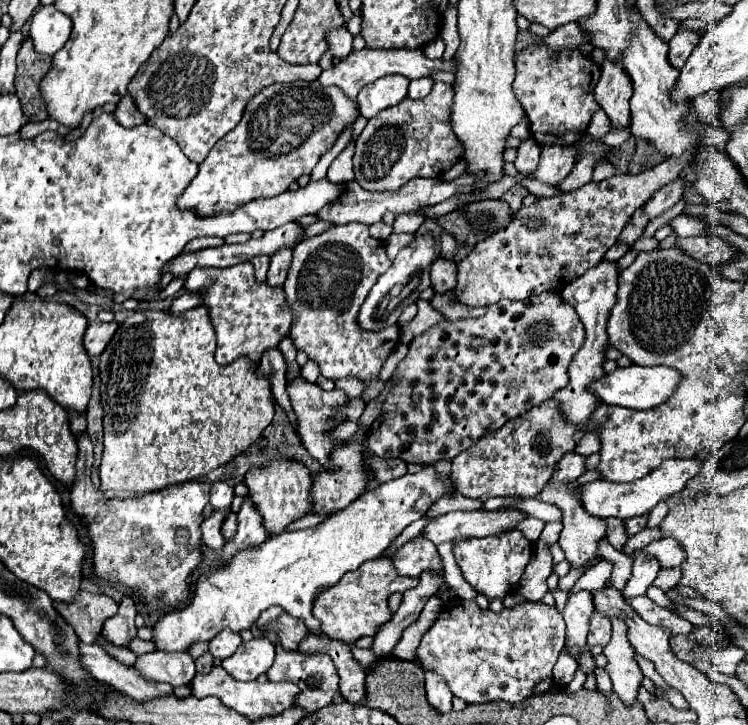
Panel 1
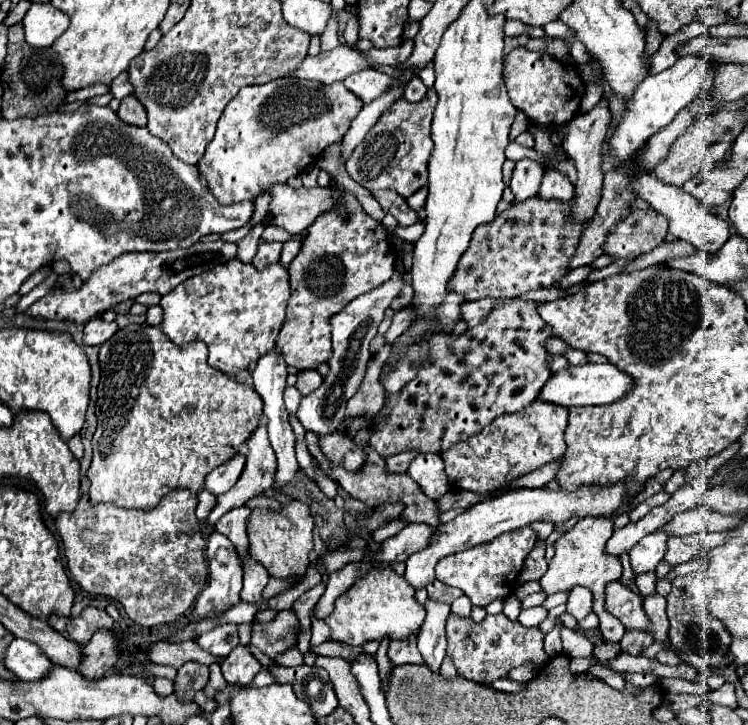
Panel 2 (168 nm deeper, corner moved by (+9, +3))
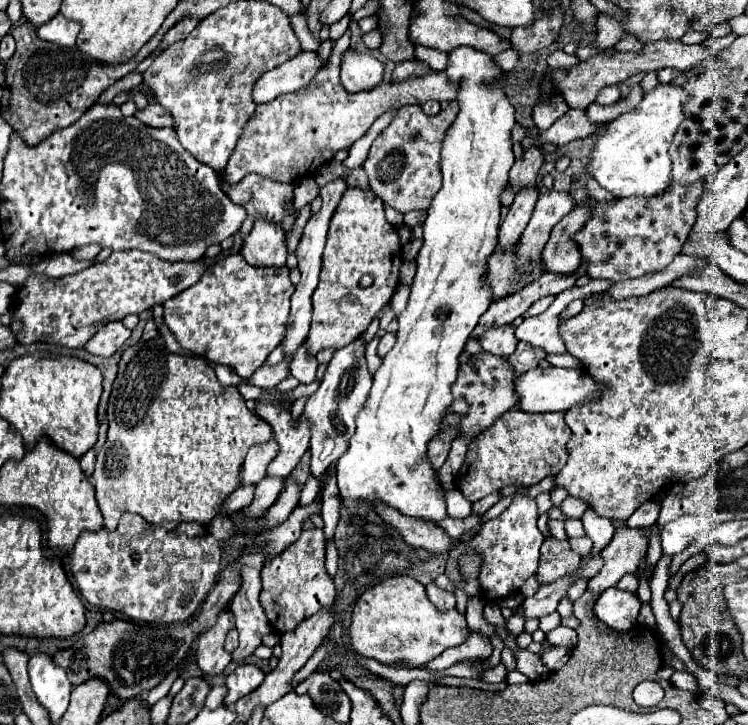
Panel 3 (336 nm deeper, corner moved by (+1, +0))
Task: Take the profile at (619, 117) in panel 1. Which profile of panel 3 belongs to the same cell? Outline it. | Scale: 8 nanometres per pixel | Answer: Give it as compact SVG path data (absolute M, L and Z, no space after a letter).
M580 204L568 216L564 216L560 224L552 228L550 240L542 250L542 262L546 272L568 276L580 268L582 260L576 244L572 244L572 232L576 232L576 228L580 228L580 224L584 224L586 218L588 218L588 208Z

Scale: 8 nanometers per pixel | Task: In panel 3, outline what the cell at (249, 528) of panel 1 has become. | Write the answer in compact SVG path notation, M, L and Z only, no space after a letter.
M226 608L226 612L220 612L216 626L198 638L200 656L196 658L198 658L198 668L202 670L204 678L220 674L230 664L230 654L222 646L224 646L224 636L228 628L232 626L234 626L234 616Z

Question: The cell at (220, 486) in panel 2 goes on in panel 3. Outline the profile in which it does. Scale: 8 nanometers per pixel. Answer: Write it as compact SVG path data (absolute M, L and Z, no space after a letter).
M274 438L268 440L266 444L252 446L248 450L244 468L240 472L242 486L246 486L246 484L258 484L266 476L266 468L276 458L276 454L278 454L278 442Z

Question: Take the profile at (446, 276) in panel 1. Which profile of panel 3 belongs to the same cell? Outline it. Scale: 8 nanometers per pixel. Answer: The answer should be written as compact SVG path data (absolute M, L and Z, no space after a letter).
M388 332L386 336L382 336L382 338L380 338L380 344L378 344L378 350L376 350L378 356L384 358L384 356L392 350L392 344L394 344L394 342L396 342L396 334L390 334L390 332Z

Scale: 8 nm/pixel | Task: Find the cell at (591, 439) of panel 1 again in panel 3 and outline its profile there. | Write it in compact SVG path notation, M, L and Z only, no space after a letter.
M492 494L492 496L486 496L484 500L478 500L472 504L472 512L474 514L484 514L486 510L490 510L496 502L500 500L500 494Z

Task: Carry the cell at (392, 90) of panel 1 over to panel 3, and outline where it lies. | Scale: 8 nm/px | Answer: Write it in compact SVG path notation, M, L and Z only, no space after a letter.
M346 50L342 58L342 84L348 92L362 92L382 82L382 62L370 54Z

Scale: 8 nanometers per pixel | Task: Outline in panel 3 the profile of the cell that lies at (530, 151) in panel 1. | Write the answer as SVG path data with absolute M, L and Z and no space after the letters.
M524 188L524 190L520 190L520 194L516 194L506 220L500 226L498 250L506 252L506 250L514 248L514 244L520 240L520 236L532 216L536 200L538 200L538 188Z

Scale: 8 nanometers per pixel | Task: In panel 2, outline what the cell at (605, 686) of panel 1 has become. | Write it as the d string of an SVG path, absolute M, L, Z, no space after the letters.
M562 627L562 645L564 645L564 651L568 651L568 655L592 659L592 665L596 665L596 657L592 655L594 645L586 637Z

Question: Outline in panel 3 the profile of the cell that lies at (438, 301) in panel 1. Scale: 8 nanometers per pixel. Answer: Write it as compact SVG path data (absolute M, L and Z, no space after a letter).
M510 324L504 328L492 328L492 332L480 336L480 346L494 356L510 356L516 350L516 344L518 340L514 338L514 328Z

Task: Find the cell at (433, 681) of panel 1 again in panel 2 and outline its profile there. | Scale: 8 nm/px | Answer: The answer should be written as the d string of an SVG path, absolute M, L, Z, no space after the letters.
M426 601L426 621L420 629L418 635L418 651L424 657L424 665L432 671L438 673L440 665L446 655L446 641L444 641L444 621L450 613L450 605L446 603L436 603L436 601Z

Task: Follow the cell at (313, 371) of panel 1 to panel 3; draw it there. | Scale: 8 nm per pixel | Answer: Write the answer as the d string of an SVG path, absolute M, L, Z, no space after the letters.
M288 376L284 382L280 382L278 386L274 386L272 390L264 392L258 400L256 400L256 416L260 416L264 422L268 422L272 426L272 432L280 444L280 452L276 456L276 460L272 460L272 464L268 466L268 476L280 476L280 478L286 478L294 466L300 462L300 458L304 456L304 452L310 448L310 422L300 416L298 420L292 418L290 414L290 408L284 408L282 402L292 402L284 396L284 392L290 392L299 385L299 381L294 376Z

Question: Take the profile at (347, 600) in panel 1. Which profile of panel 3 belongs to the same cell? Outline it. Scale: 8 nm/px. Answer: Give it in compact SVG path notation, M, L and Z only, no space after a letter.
M394 576L366 590L352 612L352 646L358 654L380 664L402 664L404 668L422 668L440 656L446 648L468 640L470 630L458 608L438 610L426 596L426 588L410 576Z

